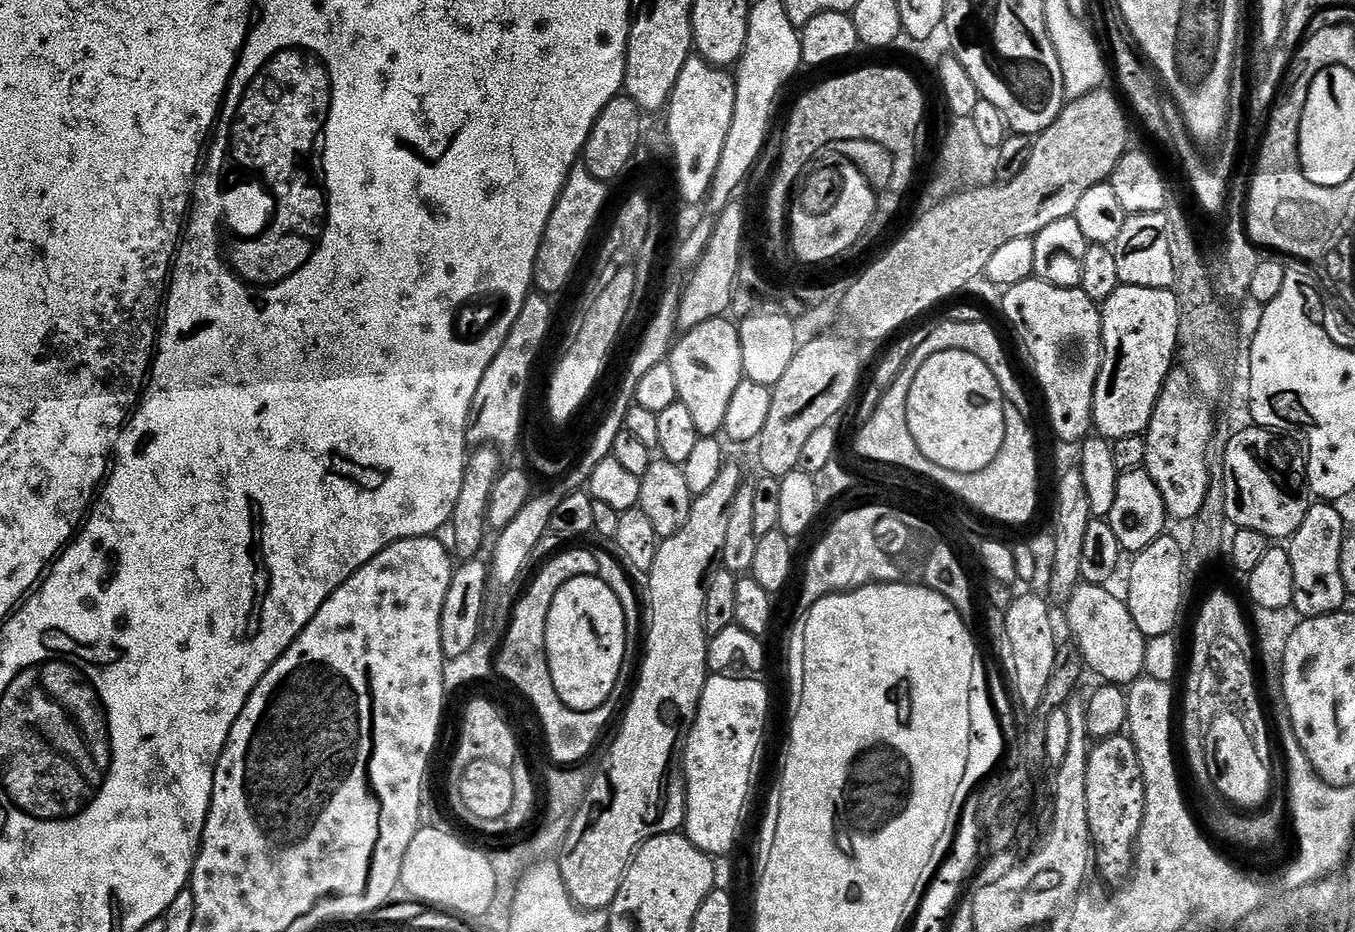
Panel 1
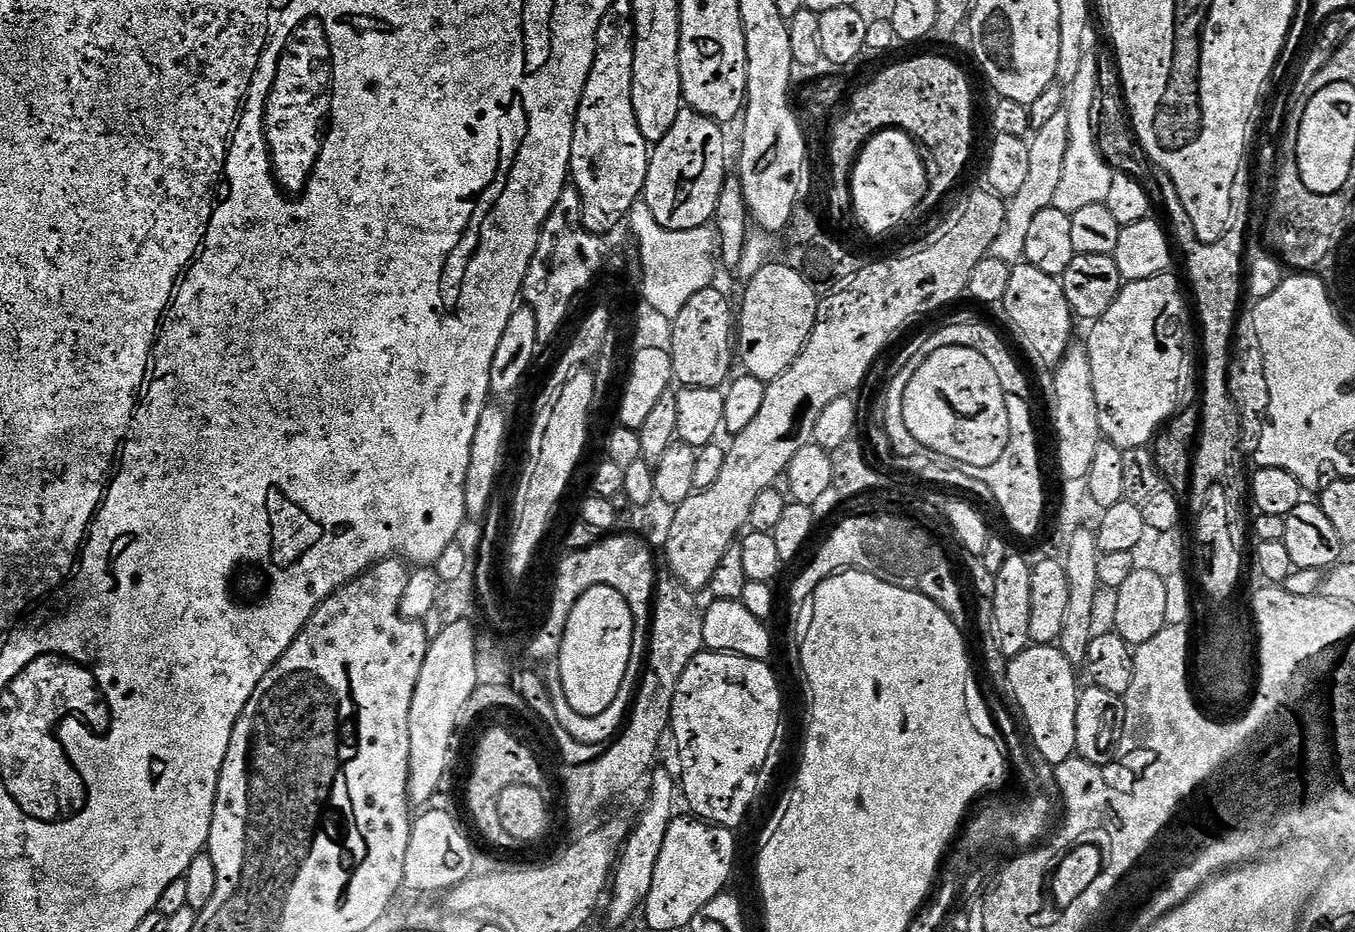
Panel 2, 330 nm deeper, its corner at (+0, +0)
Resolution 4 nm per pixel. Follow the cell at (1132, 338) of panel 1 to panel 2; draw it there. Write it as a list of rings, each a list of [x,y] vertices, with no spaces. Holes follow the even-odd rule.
[[[1172,275],[1127,281],[1110,310],[1091,325],[1086,351],[1091,360],[1094,390],[1101,409],[1106,413],[1102,432],[1121,450],[1151,445],[1164,425],[1176,415],[1181,407],[1180,395],[1192,380],[1192,356],[1188,353],[1188,343],[1192,340],[1194,320],[1188,317],[1188,304],[1180,293],[1180,280]]]

